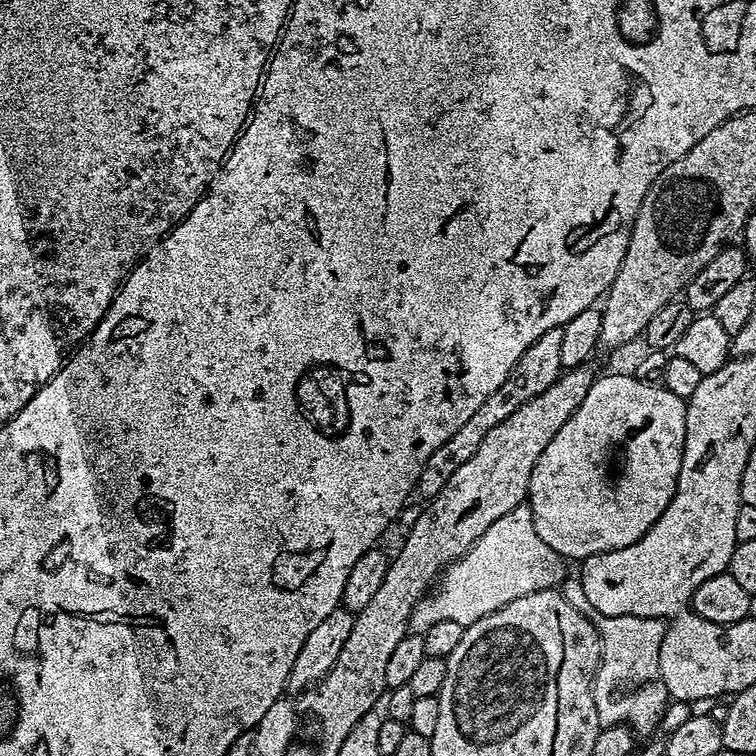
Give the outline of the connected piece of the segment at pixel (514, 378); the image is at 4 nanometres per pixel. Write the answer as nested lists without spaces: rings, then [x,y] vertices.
[[[562,328],[546,330],[546,334],[542,334],[542,338],[535,340],[526,350],[526,354],[518,358],[506,382],[502,382],[502,386],[498,386],[498,390],[494,390],[494,394],[490,394],[490,398],[486,398],[486,402],[482,402],[482,406],[474,410],[474,415],[453,436],[446,438],[446,442],[442,442],[442,446],[438,446],[434,454],[430,454],[430,458],[422,466],[422,474],[416,483],[416,492],[424,495],[425,501],[433,500],[438,490],[442,490],[446,482],[450,482],[451,476],[474,455],[474,450],[478,450],[478,446],[482,446],[482,438],[486,438],[486,434],[490,434],[490,430],[494,430],[498,422],[510,418],[510,414],[514,414],[518,406],[530,402],[530,398],[536,398],[538,394],[542,394],[542,390],[547,390],[556,384],[556,379],[562,371],[561,346]]]

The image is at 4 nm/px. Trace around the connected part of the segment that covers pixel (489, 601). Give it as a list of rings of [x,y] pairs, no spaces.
[[[522,503],[510,510],[510,514],[502,514],[502,518],[470,546],[466,555],[443,569],[434,591],[416,603],[410,621],[411,631],[422,634],[430,630],[434,622],[458,622],[465,626],[478,622],[486,618],[486,614],[494,614],[494,610],[514,602],[514,598],[526,598],[526,594],[563,585],[564,567],[564,557],[538,538],[532,509]]]

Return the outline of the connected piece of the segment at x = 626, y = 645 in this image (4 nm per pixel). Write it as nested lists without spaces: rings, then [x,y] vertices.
[[[606,616],[599,621],[598,631],[602,641],[600,668],[592,683],[594,710],[598,710],[601,725],[625,724],[633,733],[655,733],[660,727],[660,719],[670,703],[666,686],[660,677],[660,643],[664,640],[666,624],[664,620],[638,618],[637,616]]]

